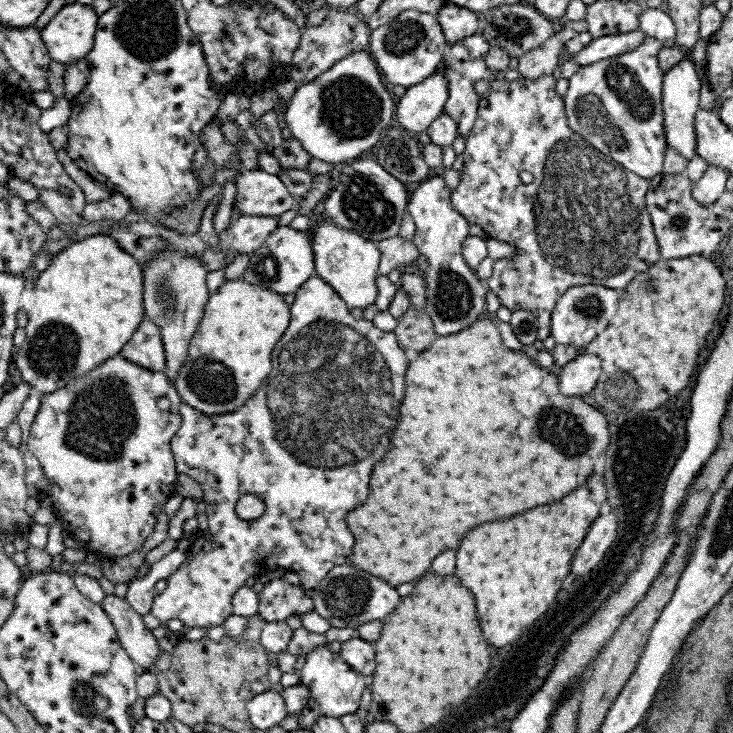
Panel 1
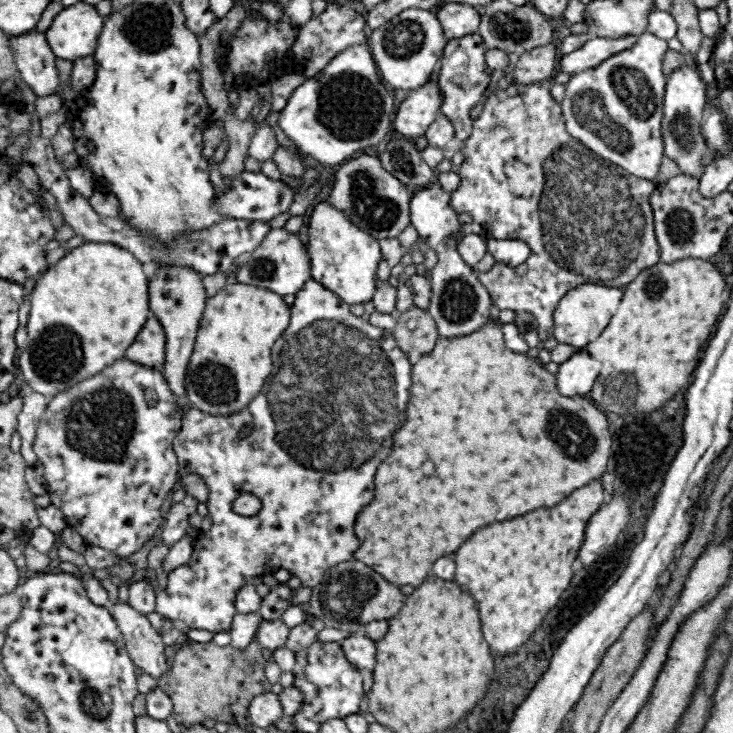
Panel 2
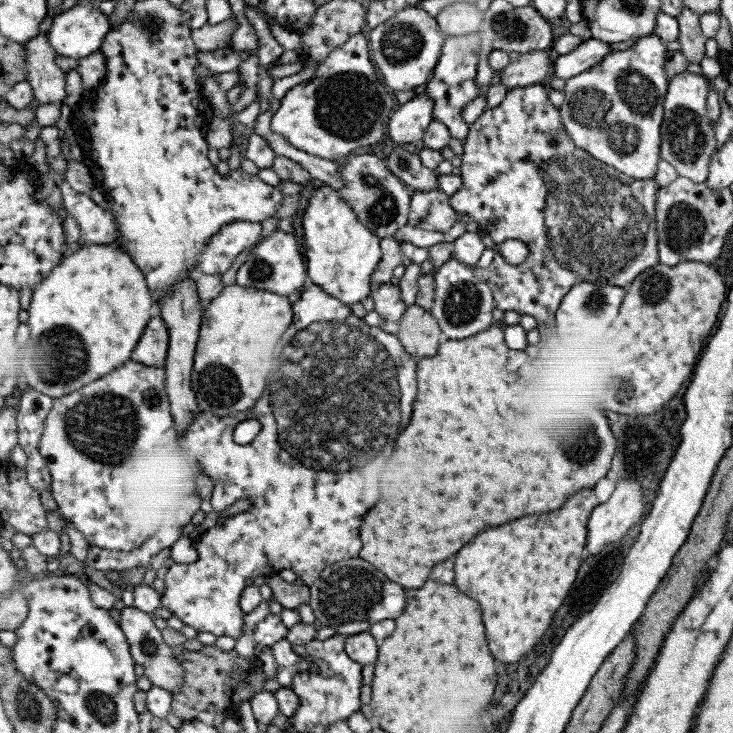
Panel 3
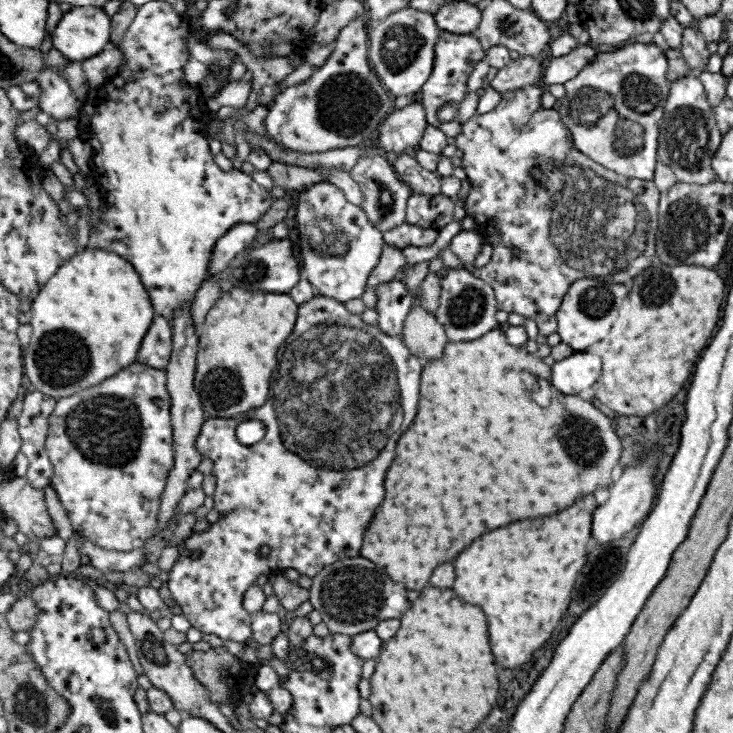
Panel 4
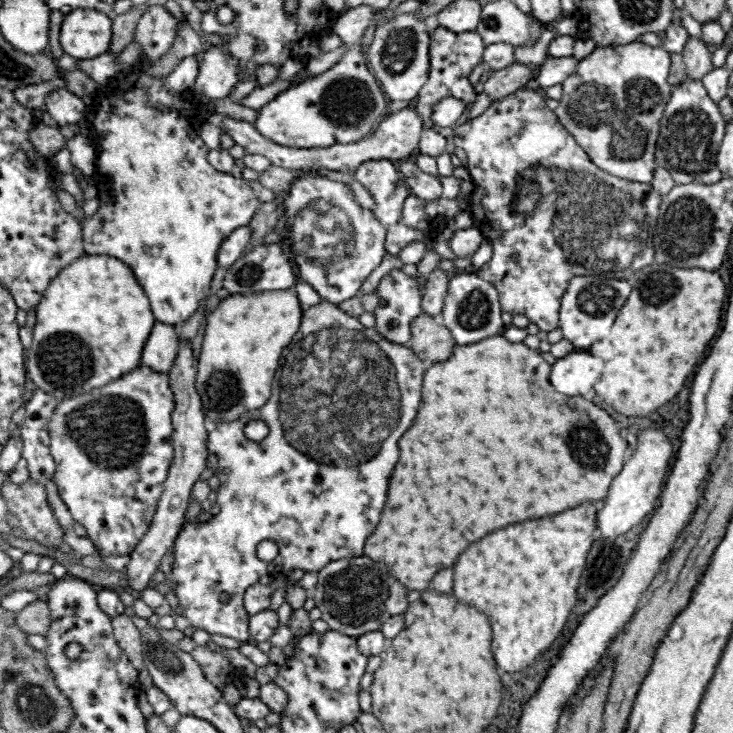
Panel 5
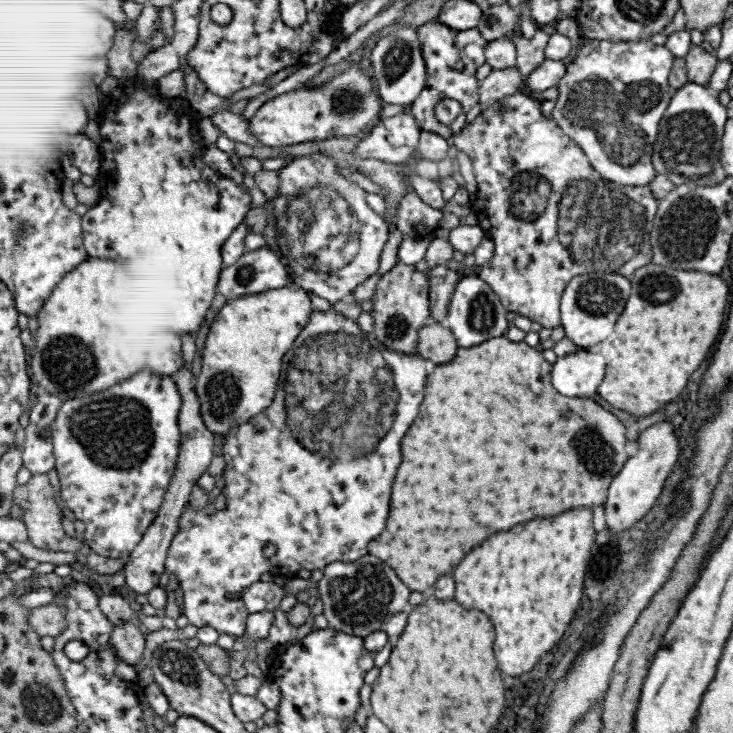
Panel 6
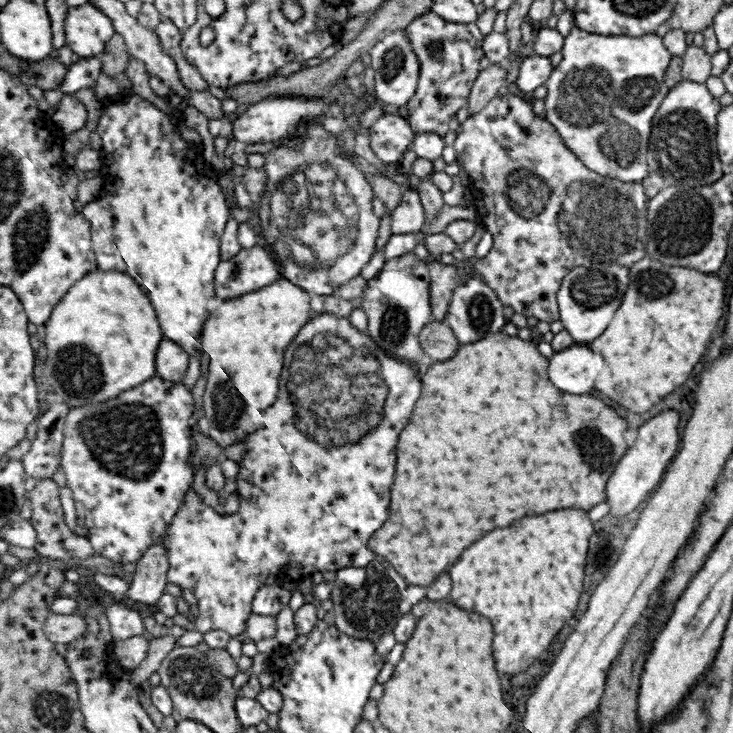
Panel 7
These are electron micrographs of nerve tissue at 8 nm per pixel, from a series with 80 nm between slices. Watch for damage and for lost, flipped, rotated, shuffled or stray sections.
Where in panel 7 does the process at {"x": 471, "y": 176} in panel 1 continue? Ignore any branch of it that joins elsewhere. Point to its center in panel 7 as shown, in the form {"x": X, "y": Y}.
{"x": 549, "y": 213}

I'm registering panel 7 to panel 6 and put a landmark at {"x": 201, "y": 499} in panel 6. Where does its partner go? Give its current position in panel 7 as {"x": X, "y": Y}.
{"x": 206, "y": 504}

